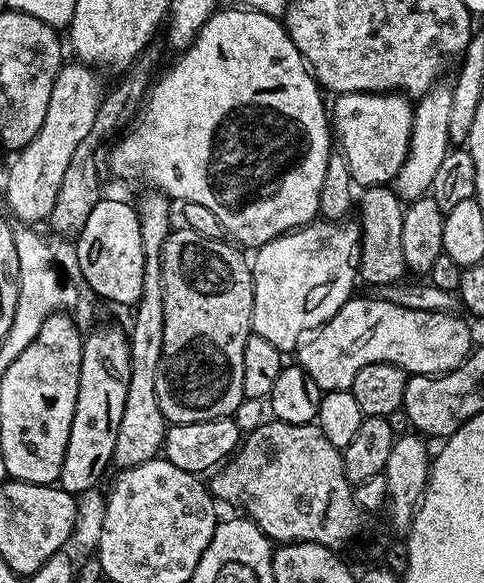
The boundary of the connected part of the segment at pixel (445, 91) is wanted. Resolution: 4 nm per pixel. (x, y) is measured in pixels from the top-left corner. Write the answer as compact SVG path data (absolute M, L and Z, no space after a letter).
M441 80L435 86L430 87L427 93L415 103L412 113L410 148L394 183L396 195L405 204L425 197L431 191L438 167L442 165L442 160L448 154L450 149L448 133L450 132L451 99L451 85L447 81Z

